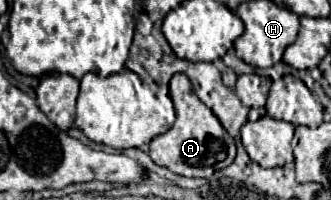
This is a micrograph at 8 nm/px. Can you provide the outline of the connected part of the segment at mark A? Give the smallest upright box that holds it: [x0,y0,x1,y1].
[150,73,236,177]

